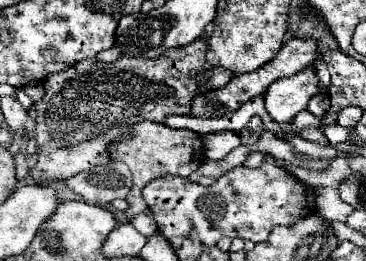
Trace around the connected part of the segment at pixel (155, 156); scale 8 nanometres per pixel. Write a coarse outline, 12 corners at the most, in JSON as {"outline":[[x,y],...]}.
{"outline":[[142,121],[112,143],[130,167],[132,219],[146,211],[142,189],[160,177],[190,177],[202,137]]}

